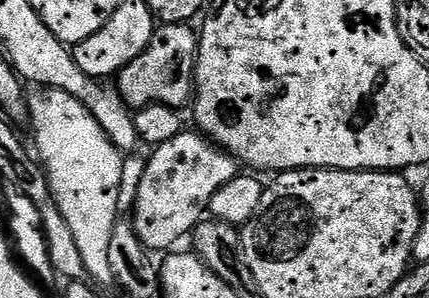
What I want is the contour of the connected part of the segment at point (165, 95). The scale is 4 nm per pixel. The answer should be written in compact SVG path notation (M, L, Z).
M160 24L155 30L153 39L129 67L125 67L117 74L117 92L123 98L124 104L132 110L138 111L147 105L168 105L170 109L186 110L195 92L195 61L199 57L199 33L191 30L190 24L165 25Z

